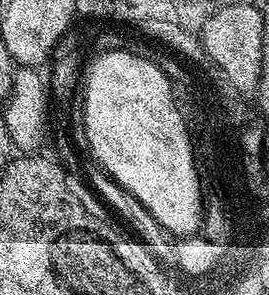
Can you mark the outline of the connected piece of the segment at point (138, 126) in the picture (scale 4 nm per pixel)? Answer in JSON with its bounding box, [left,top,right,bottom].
[88,53,197,235]

